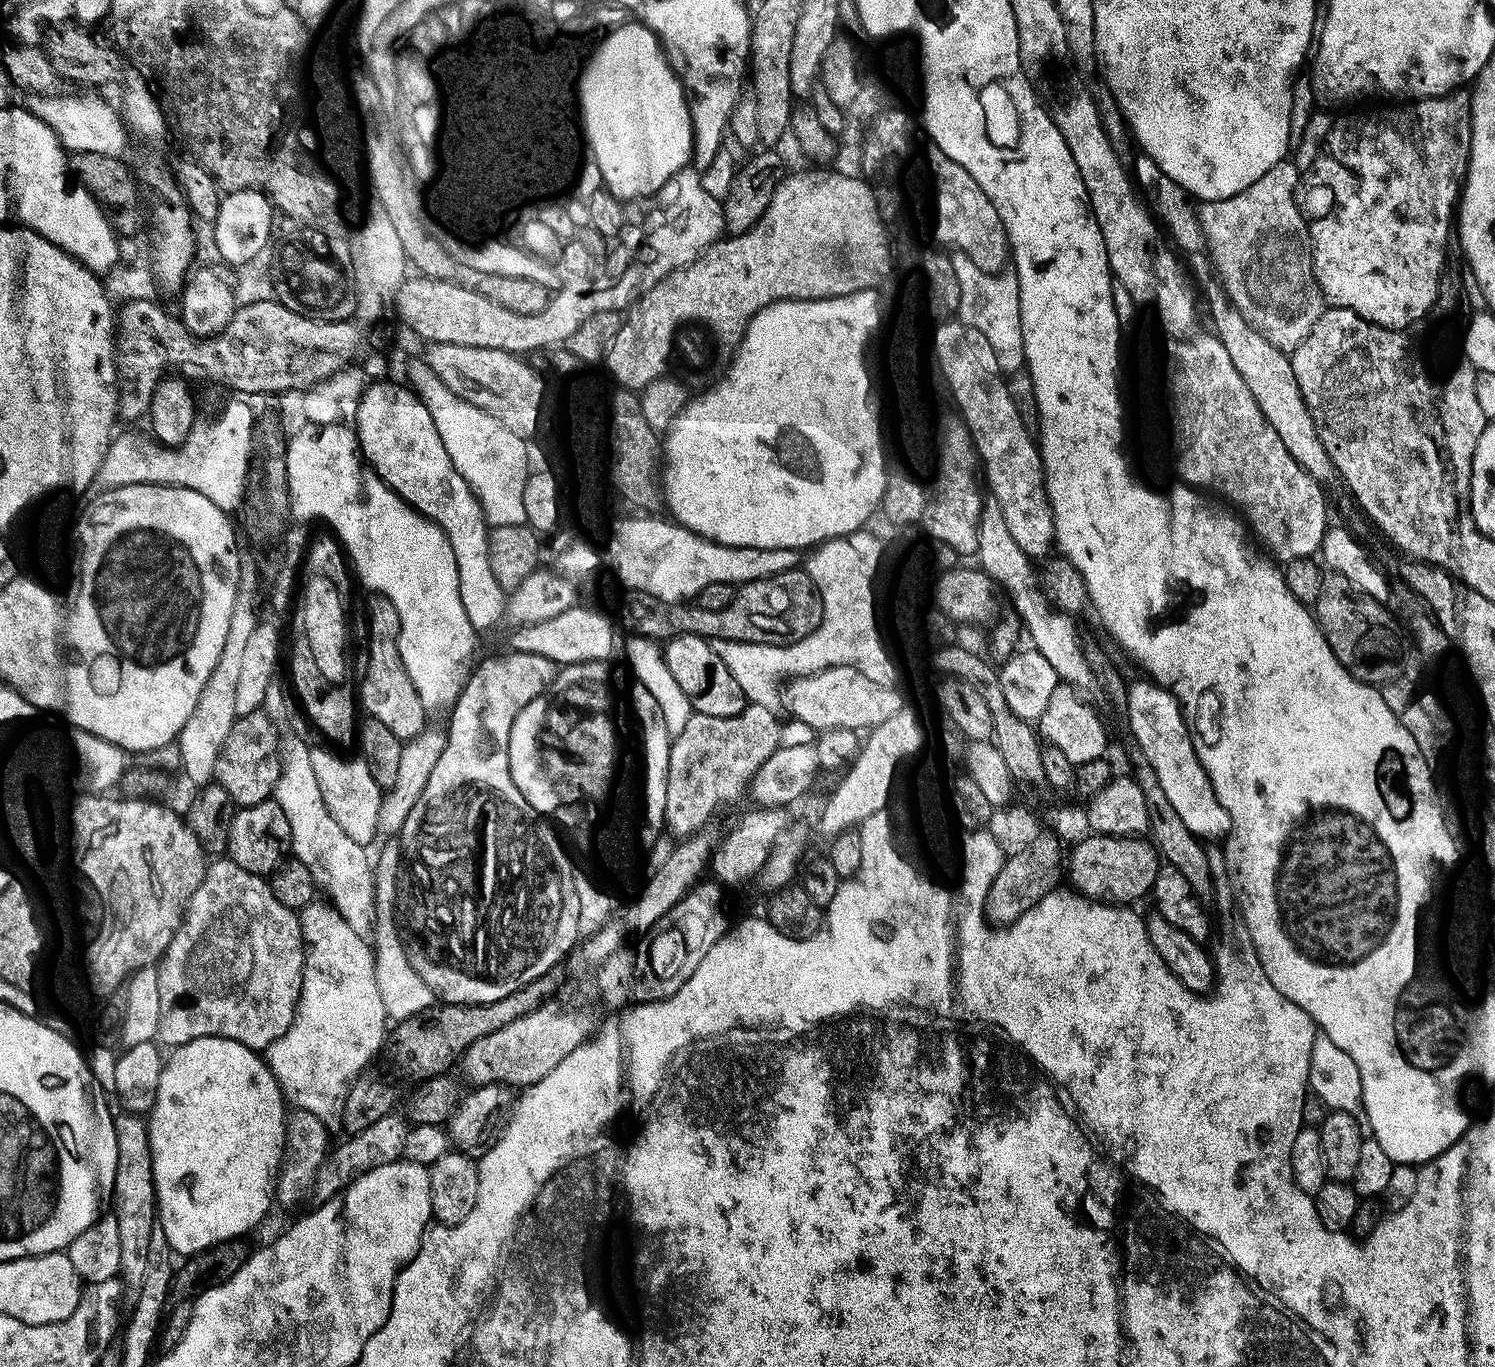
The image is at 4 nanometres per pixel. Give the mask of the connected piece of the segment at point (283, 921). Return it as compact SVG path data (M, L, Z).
M220 858L209 863L208 873L194 898L190 902L188 912L184 916L184 925L178 930L174 942L168 947L168 953L160 961L160 989L162 990L162 1022L160 1023L159 1043L165 1049L175 1050L194 1042L198 1038L226 1038L230 1042L238 1042L250 1050L264 1054L278 1038L286 1038L290 1026L294 1026L296 1021L296 1007L300 1005L300 995L304 985L304 966L306 963L306 945L300 917L292 912L278 898L274 898L274 890L271 883L265 877L255 876L242 866L238 866L230 858Z

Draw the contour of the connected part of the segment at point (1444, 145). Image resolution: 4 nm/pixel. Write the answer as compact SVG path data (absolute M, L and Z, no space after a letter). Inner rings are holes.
M1457 90L1451 92L1449 96L1436 96L1432 100L1417 100L1415 102L1404 102L1399 105L1401 108L1384 108L1381 112L1356 112L1353 116L1339 117L1332 128L1332 132L1328 136L1328 140L1323 144L1323 148L1314 164L1309 168L1308 172L1303 173L1300 177L1300 189L1296 192L1296 202L1300 205L1300 213L1304 215L1308 222L1308 233L1312 239L1312 256L1316 259L1316 273L1318 274L1318 282L1320 289L1324 294L1324 303L1328 308L1345 308L1354 314L1358 314L1366 322L1370 322L1379 328L1388 328L1391 332L1402 332L1412 330L1419 320L1424 320L1433 315L1436 303L1438 302L1438 290L1440 289L1440 279L1444 273L1446 265L1449 263L1448 257L1448 239L1453 239L1454 225L1458 220L1458 205L1462 199L1462 189L1464 181L1468 174L1468 163L1472 157L1472 92L1468 90Z

